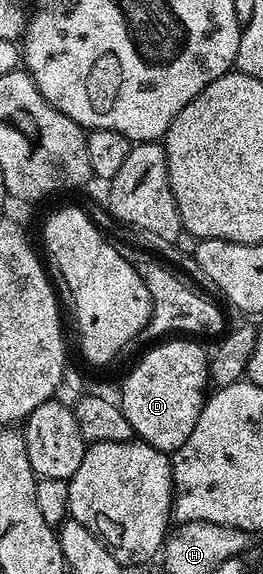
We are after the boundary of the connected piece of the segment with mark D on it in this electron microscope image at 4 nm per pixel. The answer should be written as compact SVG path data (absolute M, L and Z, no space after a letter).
M173 337L150 346L121 383L121 412L131 421L134 436L166 453L177 451L191 437L211 387L209 355L197 343L189 337Z

